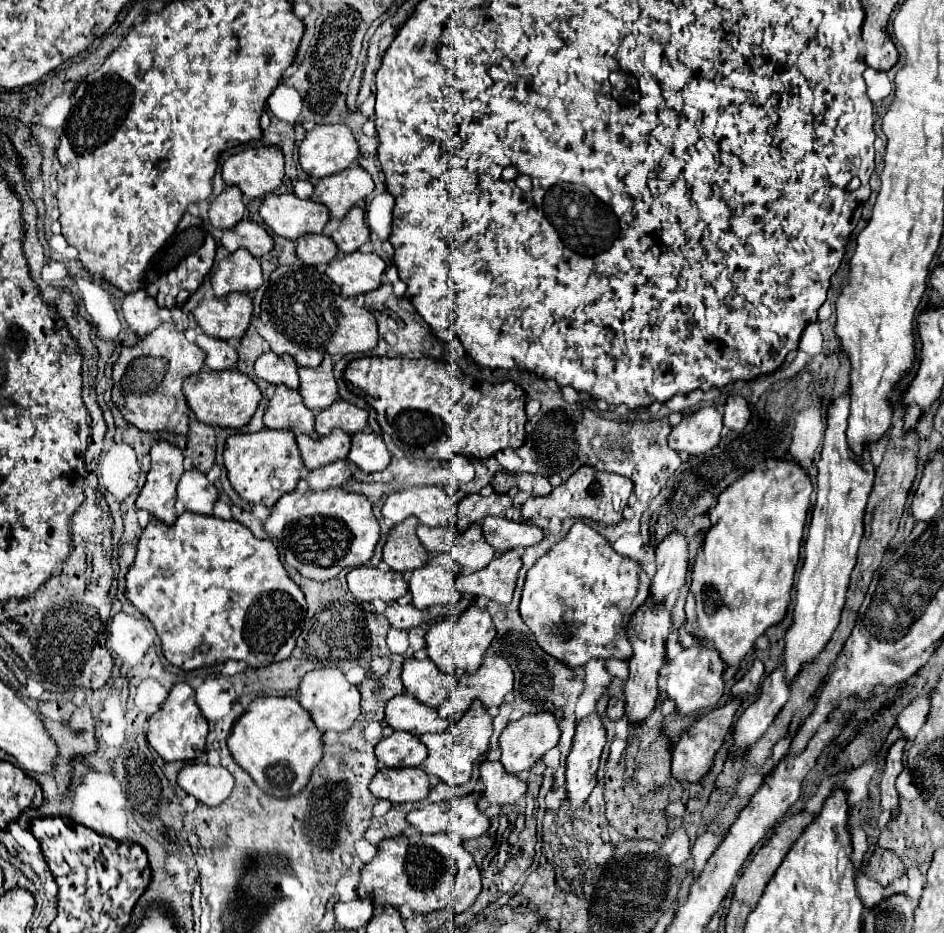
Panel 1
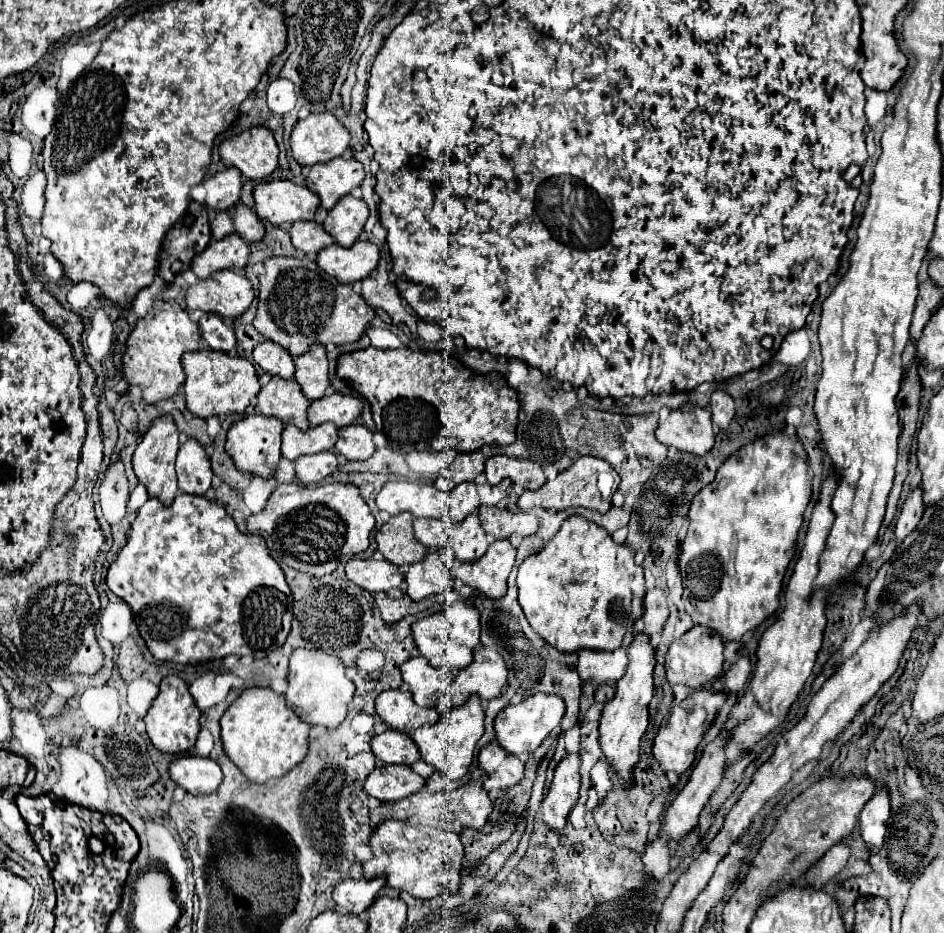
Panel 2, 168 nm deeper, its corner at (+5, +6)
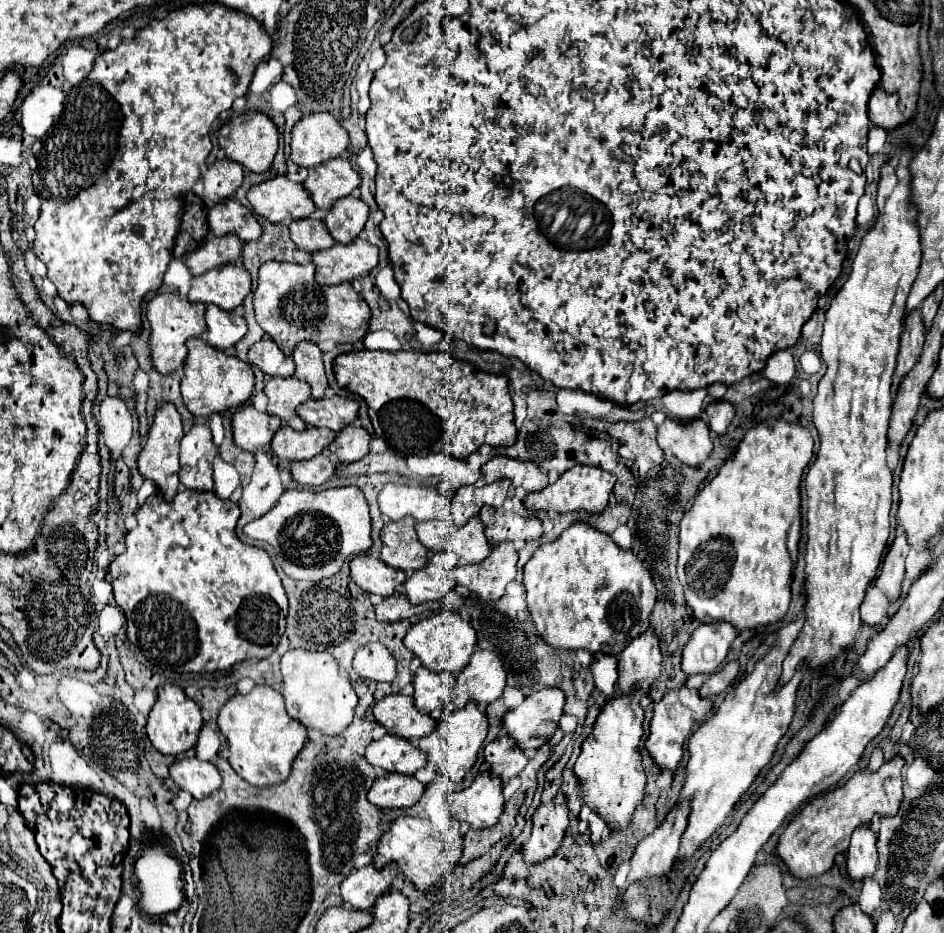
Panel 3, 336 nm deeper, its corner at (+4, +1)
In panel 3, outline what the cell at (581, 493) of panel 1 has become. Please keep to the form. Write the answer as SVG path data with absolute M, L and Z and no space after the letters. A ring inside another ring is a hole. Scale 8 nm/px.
M577 464L571 470L563 472L555 484L547 486L541 492L529 494L523 504L527 504L527 508L533 508L533 510L549 510L549 512L587 510L591 514L599 514L607 506L609 496L613 492L613 486L615 486L615 476L613 474L609 474L601 468L595 468L595 466Z

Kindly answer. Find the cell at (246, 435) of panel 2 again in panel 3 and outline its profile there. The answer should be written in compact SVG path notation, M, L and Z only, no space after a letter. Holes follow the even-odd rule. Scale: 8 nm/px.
M243 406L233 416L233 438L235 444L241 446L243 450L255 452L269 446L279 426L281 426L279 418L267 412L259 412L253 406Z

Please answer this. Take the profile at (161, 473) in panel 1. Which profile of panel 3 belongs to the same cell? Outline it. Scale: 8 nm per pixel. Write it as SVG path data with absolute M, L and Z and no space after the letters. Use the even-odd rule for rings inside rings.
M163 404L153 420L153 426L149 430L149 438L139 454L139 472L143 478L149 478L157 484L157 488L163 492L167 500L171 500L179 490L179 442L183 438L183 424L181 416L175 406Z

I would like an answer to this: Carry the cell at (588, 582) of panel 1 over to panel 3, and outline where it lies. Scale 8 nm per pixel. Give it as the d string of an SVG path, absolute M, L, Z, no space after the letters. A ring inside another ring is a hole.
M575 522L571 524L555 542L551 544L543 544L533 556L531 560L525 564L523 568L523 586L527 590L527 606L529 606L529 612L533 616L533 622L535 622L535 628L539 632L539 636L553 648L557 650L587 650L591 654L597 654L597 652L609 652L611 648L615 648L615 654L619 654L623 650L623 646L627 646L627 642L631 642L631 638L637 638L639 634L643 634L649 626L649 616L653 612L653 606L655 606L655 600L657 600L657 590L655 590L655 584L653 584L653 576L649 572L649 568L631 552L631 550L623 550L619 548L609 534L593 528L591 524L587 522Z

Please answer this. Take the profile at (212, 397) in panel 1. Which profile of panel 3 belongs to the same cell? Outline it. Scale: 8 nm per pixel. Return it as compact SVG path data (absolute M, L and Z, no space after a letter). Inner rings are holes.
M203 338L187 340L189 354L183 364L183 380L181 380L181 396L187 410L197 418L207 418L215 412L225 412L227 408L241 406L251 398L255 374L251 366L237 356L229 356L223 350L209 346Z

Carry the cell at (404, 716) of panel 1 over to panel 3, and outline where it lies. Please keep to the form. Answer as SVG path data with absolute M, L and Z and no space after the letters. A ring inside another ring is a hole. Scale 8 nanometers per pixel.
M391 694L379 700L373 708L375 720L387 728L389 734L401 736L407 740L423 738L433 732L435 720L427 714L421 714L413 706L411 696Z

